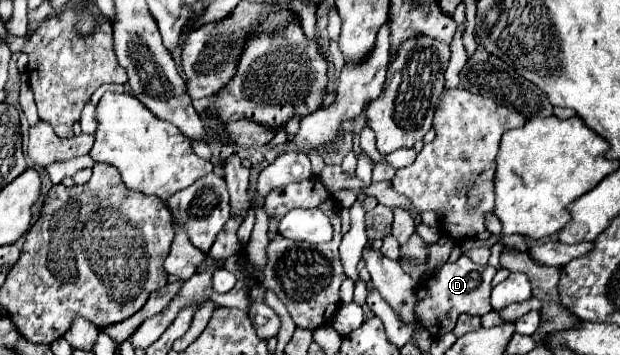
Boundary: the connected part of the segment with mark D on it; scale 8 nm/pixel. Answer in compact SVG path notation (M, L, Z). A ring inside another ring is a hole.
M462 255L456 263L444 263L438 273L430 273L424 283L418 283L416 289L415 315L433 337L442 336L454 329L458 317L462 313L468 315L484 315L492 311L490 307L490 289L496 269L490 265L476 265L472 259Z

